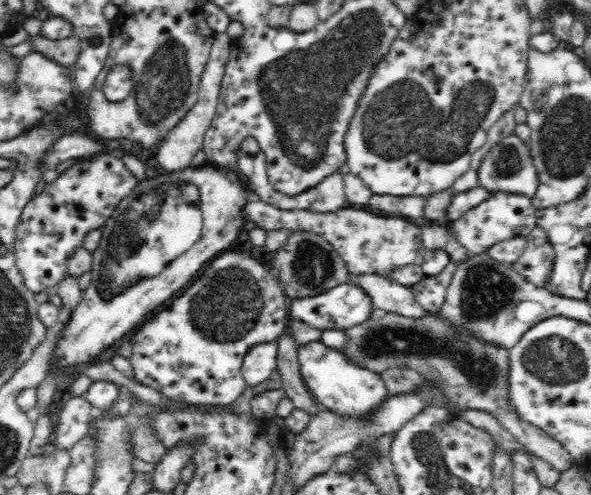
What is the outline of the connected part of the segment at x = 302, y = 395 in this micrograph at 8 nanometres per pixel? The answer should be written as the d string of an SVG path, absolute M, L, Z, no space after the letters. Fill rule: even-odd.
M286 329L278 339L278 349L276 349L276 367L283 381L283 389L286 390L287 396L292 400L296 408L307 411L314 416L318 412L326 409L314 400L310 390L306 388L302 374L299 368L298 348L294 336Z

